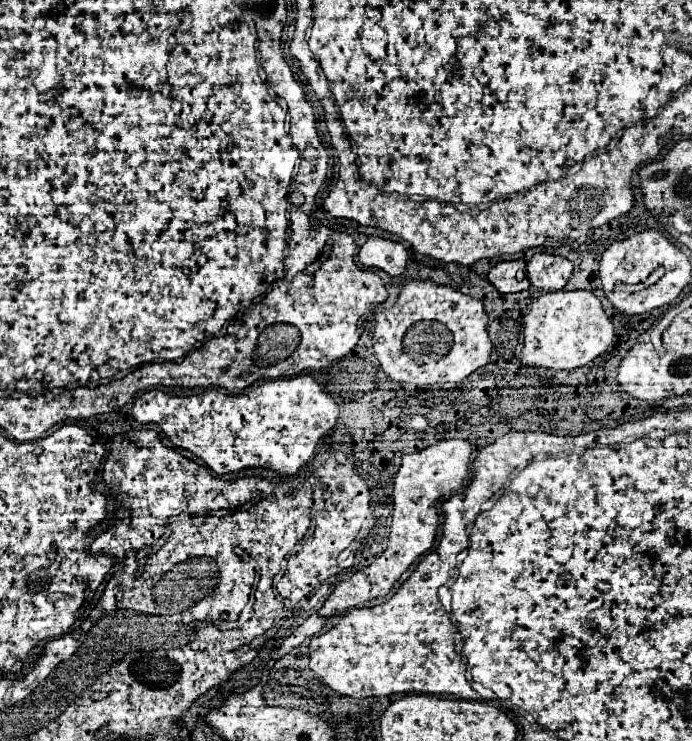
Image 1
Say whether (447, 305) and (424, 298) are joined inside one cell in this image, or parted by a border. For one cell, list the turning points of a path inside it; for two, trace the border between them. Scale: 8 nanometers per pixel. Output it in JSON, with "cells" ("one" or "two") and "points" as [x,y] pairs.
{"cells":"one","points":[[425,309]]}

